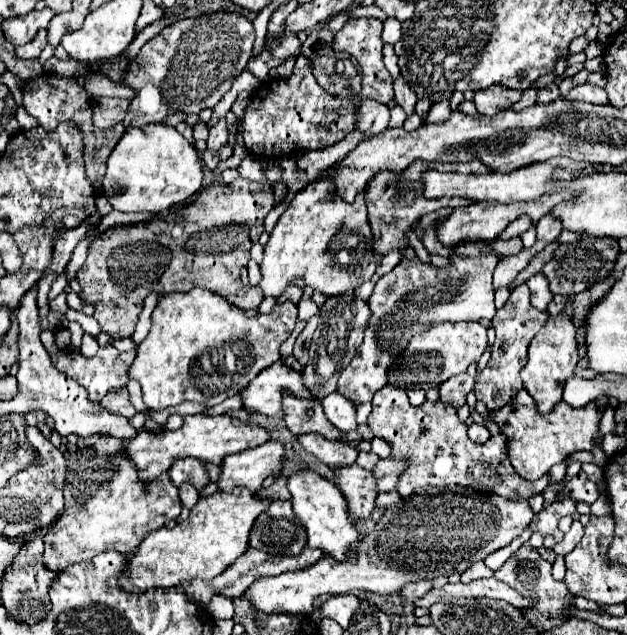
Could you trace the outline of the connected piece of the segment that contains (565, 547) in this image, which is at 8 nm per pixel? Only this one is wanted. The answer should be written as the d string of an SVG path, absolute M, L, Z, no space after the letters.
M575 520L575 522L573 522L573 526L571 526L571 530L565 534L565 538L563 538L559 544L555 544L555 546L553 546L555 554L561 554L561 556L569 554L569 552L579 544L581 536L583 536L583 524L581 524L579 520Z

